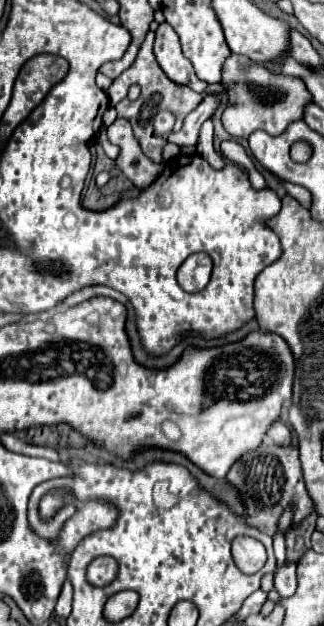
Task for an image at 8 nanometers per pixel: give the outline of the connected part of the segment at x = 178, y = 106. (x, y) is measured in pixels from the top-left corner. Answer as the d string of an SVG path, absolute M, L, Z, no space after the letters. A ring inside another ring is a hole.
M149 31L149 33L147 33L147 37L145 37L145 41L143 41L143 45L141 45L141 49L139 49L139 53L137 53L137 59L133 61L133 65L131 65L131 67L129 67L129 69L127 69L127 71L125 71L125 73L121 75L121 77L117 77L117 79L113 81L113 85L111 85L109 89L107 89L107 95L109 95L109 99L111 99L111 105L113 105L115 109L117 109L117 115L119 115L119 117L125 117L125 119L127 119L127 121L129 121L129 123L133 125L133 133L135 133L137 137L143 137L143 143L147 143L147 141L151 139L151 117L153 117L155 113L159 113L159 111L171 111L171 113L175 113L175 117L177 117L177 129L179 129L179 127L183 125L183 119L185 119L185 117L187 117L187 115L189 115L189 113L191 113L191 111L193 111L193 109L195 109L195 107L199 105L199 101L203 99L203 95L199 95L199 93L195 93L195 91L191 91L191 89L187 89L185 85L179 85L179 83L175 83L175 81L171 81L171 79L169 79L169 77L167 77L167 75L163 73L163 69L161 69L161 67L157 65L157 61L155 61L155 55L153 55L153 37L155 37L155 35L153 35L153 31ZM131 85L139 85L139 87L141 87L141 95L139 95L139 99L137 99L137 101L131 101L131 103L127 103L127 105L117 105L119 101L123 101L123 99L127 99L127 97L125 97L125 93L127 93L127 89L129 89Z

